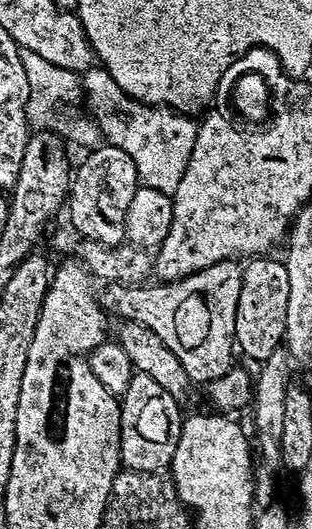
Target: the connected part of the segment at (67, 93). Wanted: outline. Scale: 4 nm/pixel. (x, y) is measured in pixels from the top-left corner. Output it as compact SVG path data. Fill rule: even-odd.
M23 47L19 49L19 56L29 83L29 100L26 102L28 127L35 132L50 130L51 133L63 136L66 143L81 146L83 150L92 150L102 145L103 137L99 127L83 120L79 121L79 116L85 108L80 75L74 70L58 68L49 60L42 59L37 52L30 52Z

